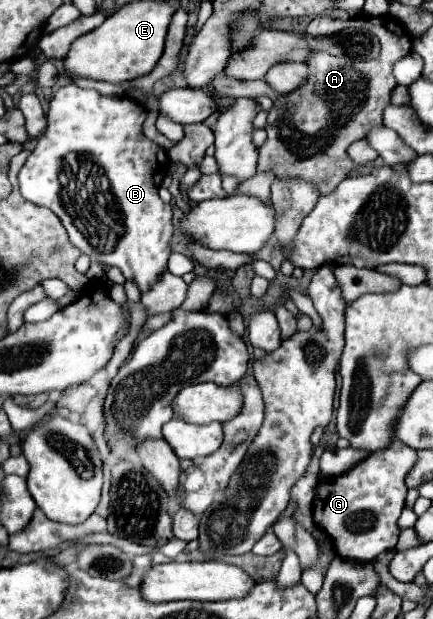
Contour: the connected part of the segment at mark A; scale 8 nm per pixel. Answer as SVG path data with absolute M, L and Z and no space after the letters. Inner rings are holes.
M317 16L309 22L305 34L309 34L313 38L325 38L325 36L333 36L335 32L341 32L351 26L361 26L379 38L379 42L381 42L379 58L377 60L363 60L363 62L355 64L351 60L345 60L343 56L339 58L339 56L331 56L327 52L313 50L307 60L307 68L309 68L307 80L297 90L279 96L267 114L267 126L265 126L267 140L259 148L261 160L259 160L257 172L273 170L275 176L307 178L309 182L315 182L319 186L321 194L331 194L339 186L339 182L343 182L345 178L351 176L353 170L359 170L363 166L371 166L371 162L369 164L355 164L349 158L347 148L355 140L361 140L363 136L367 136L367 132L371 128L383 126L383 110L387 108L391 92L397 86L397 80L393 76L393 64L411 52L411 38L399 20L395 20L395 18L369 18L369 16L357 16L357 18L349 18L349 20L335 20L331 16ZM331 112L343 112L343 124L333 122Z

